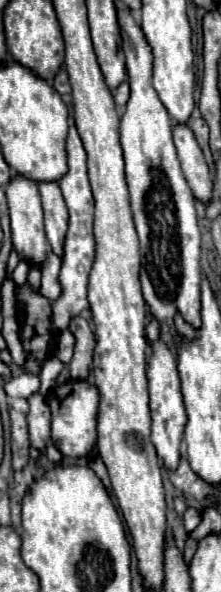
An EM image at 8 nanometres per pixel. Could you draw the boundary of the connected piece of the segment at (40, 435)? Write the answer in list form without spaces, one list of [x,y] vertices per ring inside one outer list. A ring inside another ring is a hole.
[[[36,393],[28,399],[30,411],[28,411],[28,431],[30,431],[30,443],[38,451],[46,449],[46,443],[50,439],[50,409],[44,399],[44,395]]]

